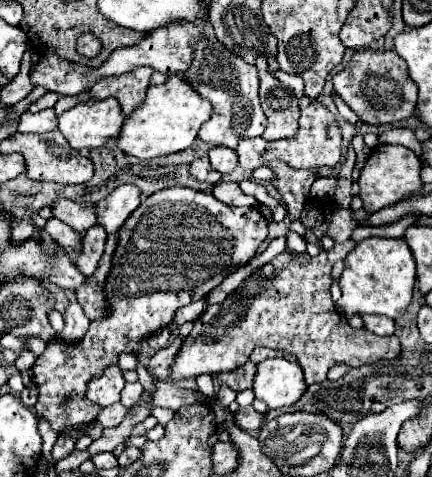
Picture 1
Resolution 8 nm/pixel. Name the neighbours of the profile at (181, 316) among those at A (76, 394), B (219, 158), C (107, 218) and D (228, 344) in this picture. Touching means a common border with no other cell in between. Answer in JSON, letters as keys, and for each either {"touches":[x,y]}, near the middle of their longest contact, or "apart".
{"A":{"touches":[181,307]},"B":"apart","C":"apart","D":{"touches":[201,314]}}

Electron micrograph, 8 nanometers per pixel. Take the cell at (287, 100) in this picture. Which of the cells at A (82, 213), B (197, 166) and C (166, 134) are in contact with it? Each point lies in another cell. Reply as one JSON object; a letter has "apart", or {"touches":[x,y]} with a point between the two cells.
{"A":"apart","B":"apart","C":"apart"}

